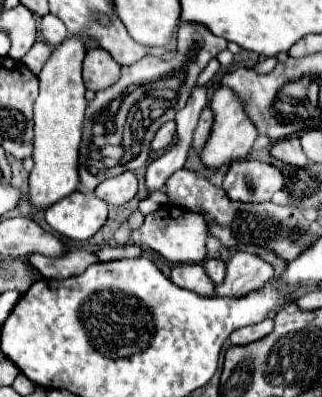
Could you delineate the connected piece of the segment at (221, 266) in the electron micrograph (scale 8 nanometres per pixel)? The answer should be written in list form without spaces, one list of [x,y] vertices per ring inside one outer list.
[[[207,259],[205,269],[207,269],[207,273],[215,285],[221,285],[221,281],[225,281],[227,269],[225,269],[225,263],[221,259]]]

